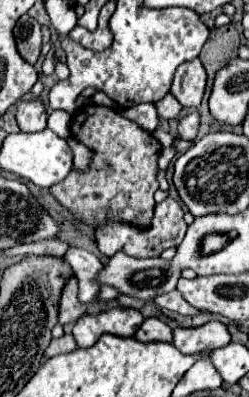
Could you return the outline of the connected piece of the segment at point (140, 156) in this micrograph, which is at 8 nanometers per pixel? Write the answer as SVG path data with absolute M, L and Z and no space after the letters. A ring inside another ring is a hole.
M86 104L80 110L82 114L76 116L86 116L84 122L74 118L70 132L72 136L82 142L84 146L88 146L92 150L92 160L86 172L80 172L76 168L72 168L72 172L58 184L54 184L50 188L52 196L68 210L74 214L76 220L80 220L82 224L90 226L90 228L102 228L102 224L110 224L110 222L124 222L124 224L132 224L136 228L140 228L142 232L146 232L150 228L152 216L154 216L154 192L158 190L158 182L156 182L156 168L158 168L158 156L160 156L160 144L156 142L156 138L142 130L136 122L130 122L128 118L120 116L116 110L108 108L108 106L98 106L98 104ZM110 164L112 166L112 174L104 174L104 166Z

